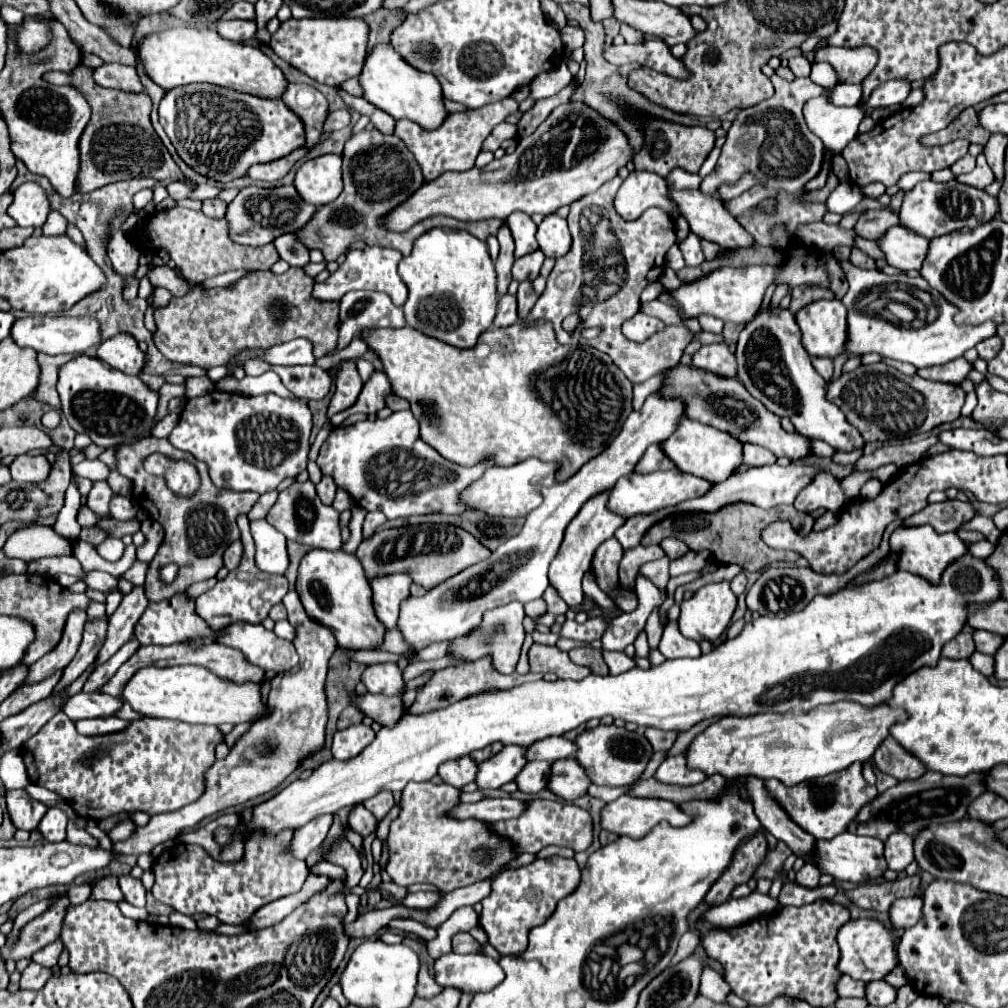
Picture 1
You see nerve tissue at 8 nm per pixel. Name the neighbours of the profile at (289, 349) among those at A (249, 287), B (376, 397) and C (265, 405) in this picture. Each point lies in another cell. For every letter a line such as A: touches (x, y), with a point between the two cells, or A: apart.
A: touches (275, 345)
B: apart
C: apart

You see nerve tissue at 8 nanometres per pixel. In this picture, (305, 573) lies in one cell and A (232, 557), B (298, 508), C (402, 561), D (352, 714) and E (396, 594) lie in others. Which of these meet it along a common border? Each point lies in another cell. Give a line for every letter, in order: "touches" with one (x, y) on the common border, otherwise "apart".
A: apart
B: touches (326, 549)
C: touches (362, 566)
D: apart
E: touches (372, 607)

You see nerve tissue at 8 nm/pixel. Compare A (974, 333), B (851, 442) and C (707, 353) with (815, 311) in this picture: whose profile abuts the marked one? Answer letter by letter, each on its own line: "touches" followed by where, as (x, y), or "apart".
A: touches (847, 324)
B: touches (801, 337)
C: apart

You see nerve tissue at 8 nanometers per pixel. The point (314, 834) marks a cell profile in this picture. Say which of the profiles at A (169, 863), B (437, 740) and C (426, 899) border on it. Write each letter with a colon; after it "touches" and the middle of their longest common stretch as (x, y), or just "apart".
A: touches (291, 851)
B: touches (313, 818)
C: apart

